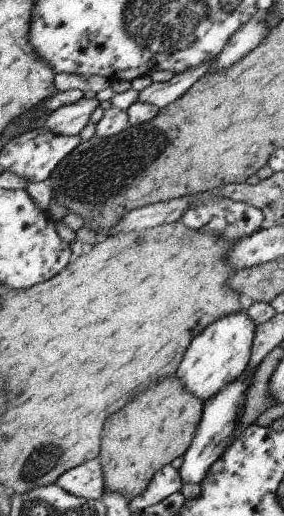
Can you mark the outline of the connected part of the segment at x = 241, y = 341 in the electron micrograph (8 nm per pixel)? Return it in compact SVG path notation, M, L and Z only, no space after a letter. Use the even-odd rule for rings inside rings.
M243 310L210 324L191 341L179 365L177 379L184 391L193 395L204 405L226 386L238 381L247 370L255 331L254 322L247 313L243 313Z

